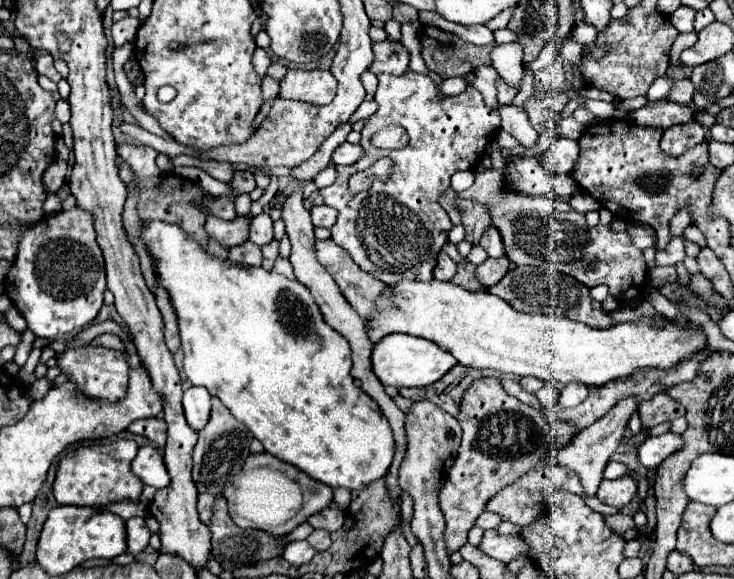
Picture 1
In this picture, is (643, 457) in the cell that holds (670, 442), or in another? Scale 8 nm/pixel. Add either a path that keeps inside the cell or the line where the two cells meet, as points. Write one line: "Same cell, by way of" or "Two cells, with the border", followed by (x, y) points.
Same cell, by way of (668, 441)

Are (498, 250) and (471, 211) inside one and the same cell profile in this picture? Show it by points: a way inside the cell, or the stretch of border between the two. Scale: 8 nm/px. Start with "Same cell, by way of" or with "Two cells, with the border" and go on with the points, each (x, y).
Two cells, with the border (479, 244), (482, 235), (488, 229), (490, 229), (491, 226), (493, 226)

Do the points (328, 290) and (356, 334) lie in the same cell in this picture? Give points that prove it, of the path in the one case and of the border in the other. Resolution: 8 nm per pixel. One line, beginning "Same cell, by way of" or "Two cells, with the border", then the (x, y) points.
Same cell, by way of (343, 313)

